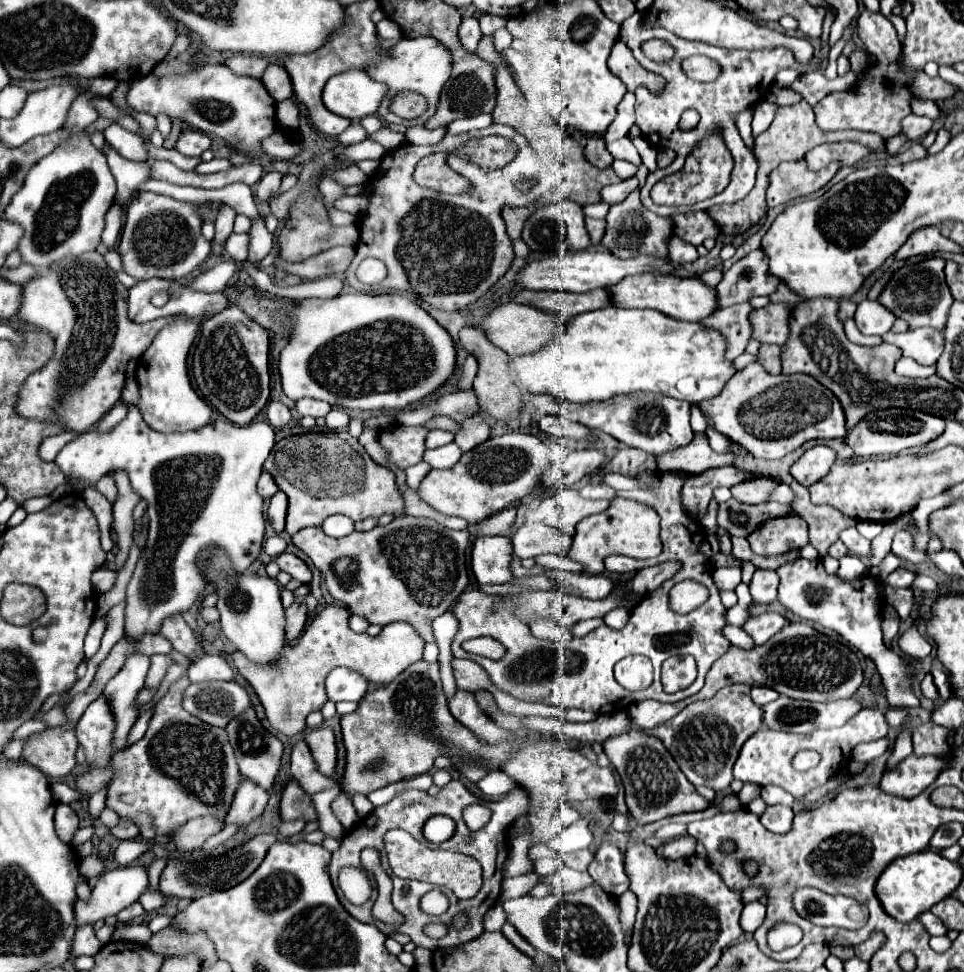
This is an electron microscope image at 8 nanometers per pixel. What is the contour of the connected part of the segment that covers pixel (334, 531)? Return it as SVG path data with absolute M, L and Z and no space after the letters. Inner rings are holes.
M333 515L331 519L325 519L321 529L325 531L325 535L339 539L339 537L345 537L353 531L353 521L347 519L345 515Z

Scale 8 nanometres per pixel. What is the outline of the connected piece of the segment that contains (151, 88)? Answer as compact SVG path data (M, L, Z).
M193 65L187 73L157 77L149 73L135 79L127 93L127 103L135 111L149 115L165 113L173 123L181 121L191 129L217 135L245 153L261 151L261 141L275 133L275 101L267 97L267 89L259 79L235 75L227 65Z

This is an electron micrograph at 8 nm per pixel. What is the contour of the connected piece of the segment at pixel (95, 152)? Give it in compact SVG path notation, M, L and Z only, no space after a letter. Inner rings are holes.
M83 91L79 99L75 99L65 121L71 137L29 171L27 181L5 211L7 219L25 227L25 235L19 241L19 251L23 261L31 263L33 267L49 267L67 255L93 251L101 241L105 213L115 199L115 177L109 171L105 155L87 135L83 135L85 127L89 127L99 115L93 107L95 97L97 95L93 91Z

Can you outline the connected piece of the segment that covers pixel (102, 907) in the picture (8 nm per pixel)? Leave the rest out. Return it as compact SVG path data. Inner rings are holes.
M117 867L103 873L97 879L89 901L75 899L73 903L77 929L107 919L109 915L117 915L137 901L147 885L147 871L143 867Z

